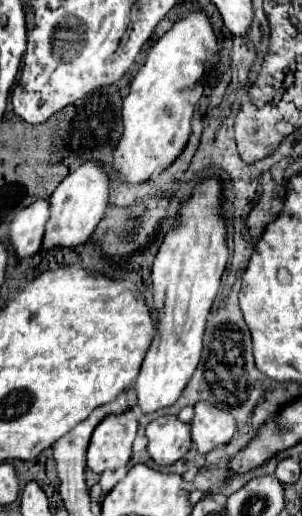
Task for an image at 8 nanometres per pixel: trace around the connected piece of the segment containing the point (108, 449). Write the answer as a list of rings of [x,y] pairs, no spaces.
[[[135,412],[109,416],[93,432],[87,450],[87,468],[95,474],[127,466],[131,458],[131,444],[137,432]]]

